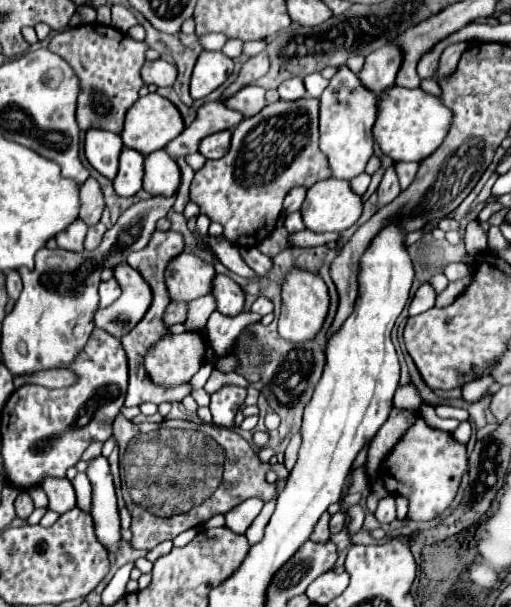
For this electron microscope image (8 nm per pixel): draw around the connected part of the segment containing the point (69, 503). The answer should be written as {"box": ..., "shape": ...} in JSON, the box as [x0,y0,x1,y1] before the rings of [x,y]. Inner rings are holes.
{"box":[40,477,76,513],"shape":[[[48,477],[40,483],[40,487],[46,491],[50,505],[48,509],[56,511],[56,513],[64,513],[70,511],[72,507],[76,507],[76,495],[74,495],[74,487],[68,479],[54,479]]]}

